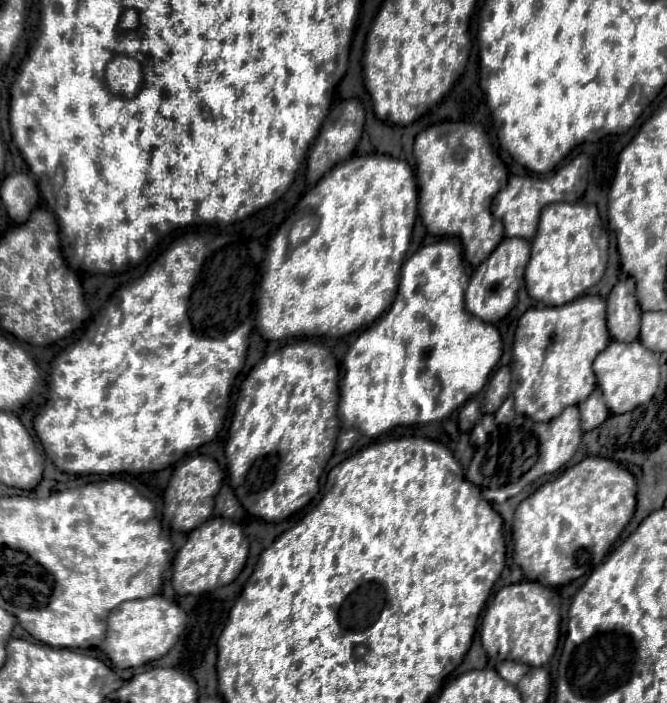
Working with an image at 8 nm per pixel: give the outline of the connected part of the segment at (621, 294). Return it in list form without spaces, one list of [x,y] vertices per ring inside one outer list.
[[[632,278],[620,280],[608,296],[606,324],[610,336],[618,342],[634,342],[640,330],[640,316],[642,310],[636,302],[634,280]]]

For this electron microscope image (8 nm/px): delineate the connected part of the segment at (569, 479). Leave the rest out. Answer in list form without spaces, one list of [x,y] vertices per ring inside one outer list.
[[[587,456],[530,494],[514,514],[514,560],[528,580],[562,586],[590,574],[608,554],[636,508],[636,480],[618,462]]]

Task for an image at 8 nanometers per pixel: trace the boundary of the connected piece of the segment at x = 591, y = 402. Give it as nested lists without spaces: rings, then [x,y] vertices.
[[[596,388],[584,402],[580,402],[578,408],[580,408],[582,430],[592,430],[592,428],[600,426],[610,414],[610,410],[608,410],[608,406],[606,406],[606,402],[602,398],[600,388]]]

